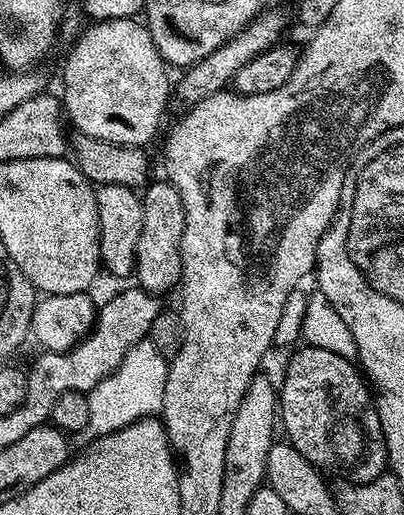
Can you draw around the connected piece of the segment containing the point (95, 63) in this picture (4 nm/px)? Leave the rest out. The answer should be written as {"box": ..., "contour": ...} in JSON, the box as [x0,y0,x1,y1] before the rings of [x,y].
{"box":[60,18,172,147],"contour":[[[121,18],[120,20],[104,20],[103,22],[91,21],[90,27],[79,36],[74,42],[74,47],[70,50],[70,55],[66,58],[66,63],[62,66],[62,94],[60,93],[60,101],[64,107],[65,117],[75,127],[77,133],[87,134],[96,140],[108,140],[115,142],[121,146],[141,146],[145,147],[146,142],[150,142],[158,134],[158,125],[162,122],[162,113],[166,110],[166,101],[169,103],[172,98],[172,78],[166,75],[168,71],[167,63],[163,62],[160,52],[156,48],[156,44],[152,40],[149,30],[141,21],[132,18]]]}

